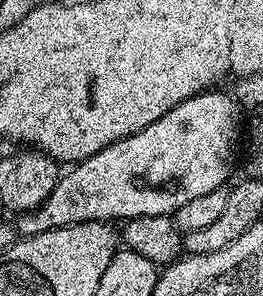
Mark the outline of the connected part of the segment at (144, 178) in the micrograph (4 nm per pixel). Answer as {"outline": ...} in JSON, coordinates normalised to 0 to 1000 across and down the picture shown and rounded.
{"outline":[[[802,301],[772,307],[760,321],[734,321],[715,341],[684,341],[684,355],[669,355],[654,368],[639,368],[639,382],[624,382],[624,395],[608,395],[608,409],[578,409],[578,422],[563,422],[548,436],[532,436],[517,449],[502,449],[487,463],[471,463],[456,476],[441,476],[426,490],[411,490],[395,503],[380,503],[380,517],[365,517],[350,530],[316,537],[312,547],[278,554],[262,568],[266,578],[224,601],[221,618],[198,639],[198,652],[163,679],[129,713],[106,713],[65,730],[68,740],[68,794],[95,801],[103,794],[148,794],[171,780],[194,780],[217,767],[270,767],[281,753],[380,753],[392,747],[475,747],[483,740],[513,740],[536,726],[639,726],[658,730],[662,716],[684,706],[684,693],[715,693],[715,679],[734,679],[741,666],[776,666],[776,652],[806,652],[810,645],[856,635],[863,625],[859,601],[875,591],[875,574],[890,564],[890,507],[909,507],[913,473],[928,456],[928,365],[886,318],[844,311],[844,301]]]}

